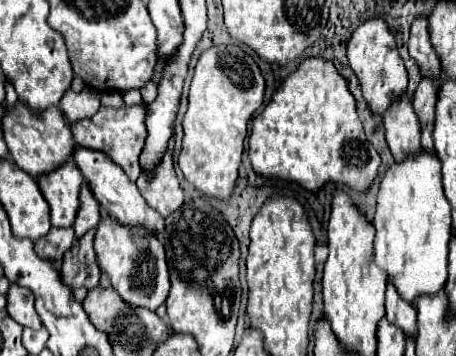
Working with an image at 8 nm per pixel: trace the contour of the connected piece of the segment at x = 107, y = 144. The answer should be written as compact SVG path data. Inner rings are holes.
M100 107L100 111L90 117L82 119L82 123L74 123L72 131L76 135L76 143L86 149L102 151L106 153L116 165L124 169L124 173L136 181L140 177L140 165L138 165L138 155L142 151L144 139L146 139L146 125L144 125L144 115L146 111L142 107Z

